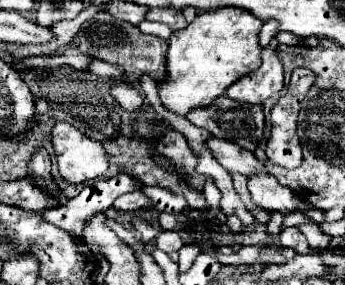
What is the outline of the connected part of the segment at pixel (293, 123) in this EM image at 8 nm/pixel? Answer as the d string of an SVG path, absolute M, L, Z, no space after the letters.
M295 69L287 87L287 93L271 109L271 139L267 143L267 157L285 167L295 169L301 163L301 145L297 137L297 113L305 93L313 85L309 69Z

